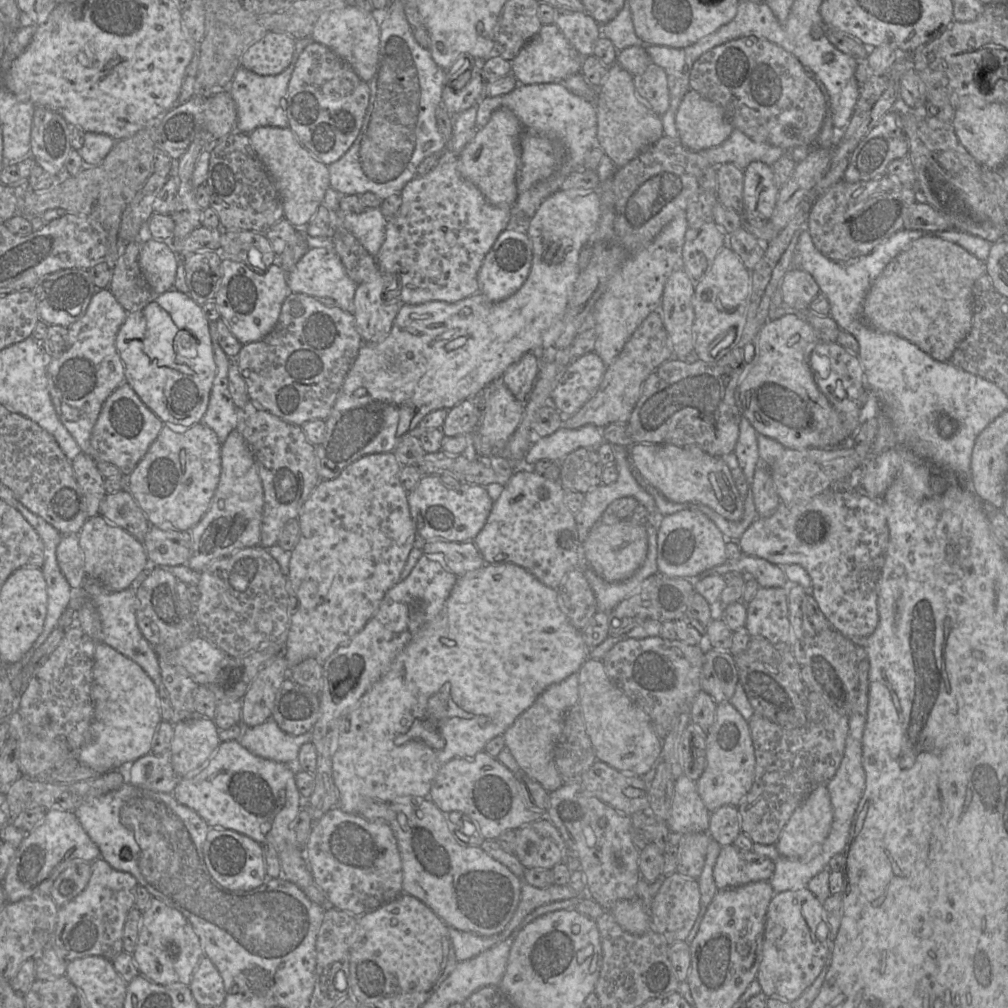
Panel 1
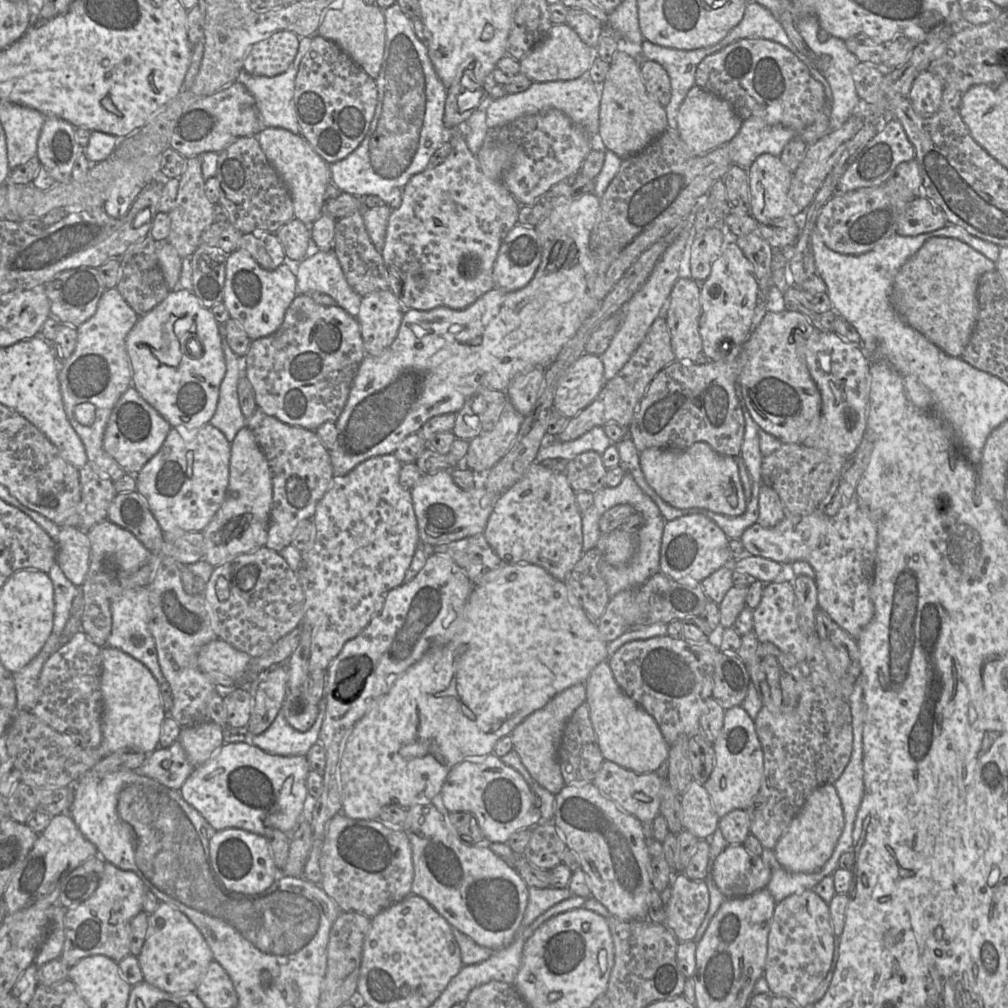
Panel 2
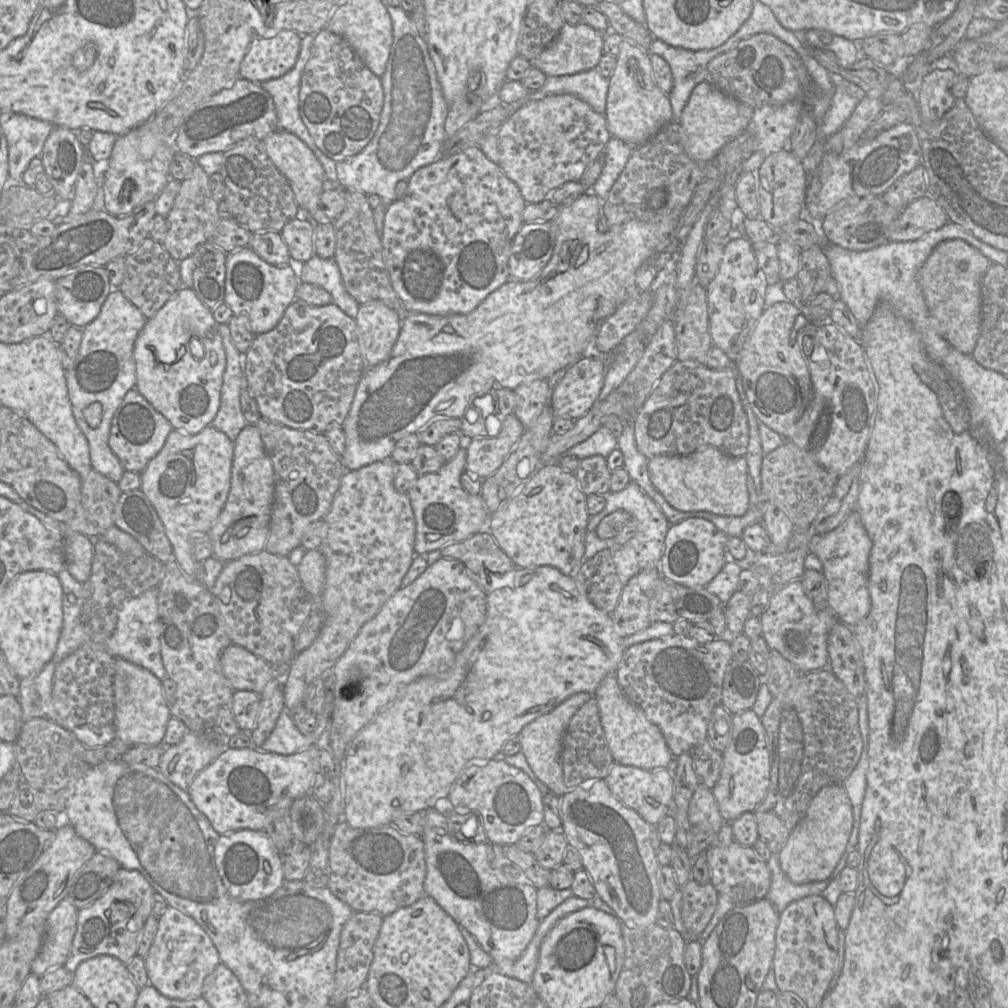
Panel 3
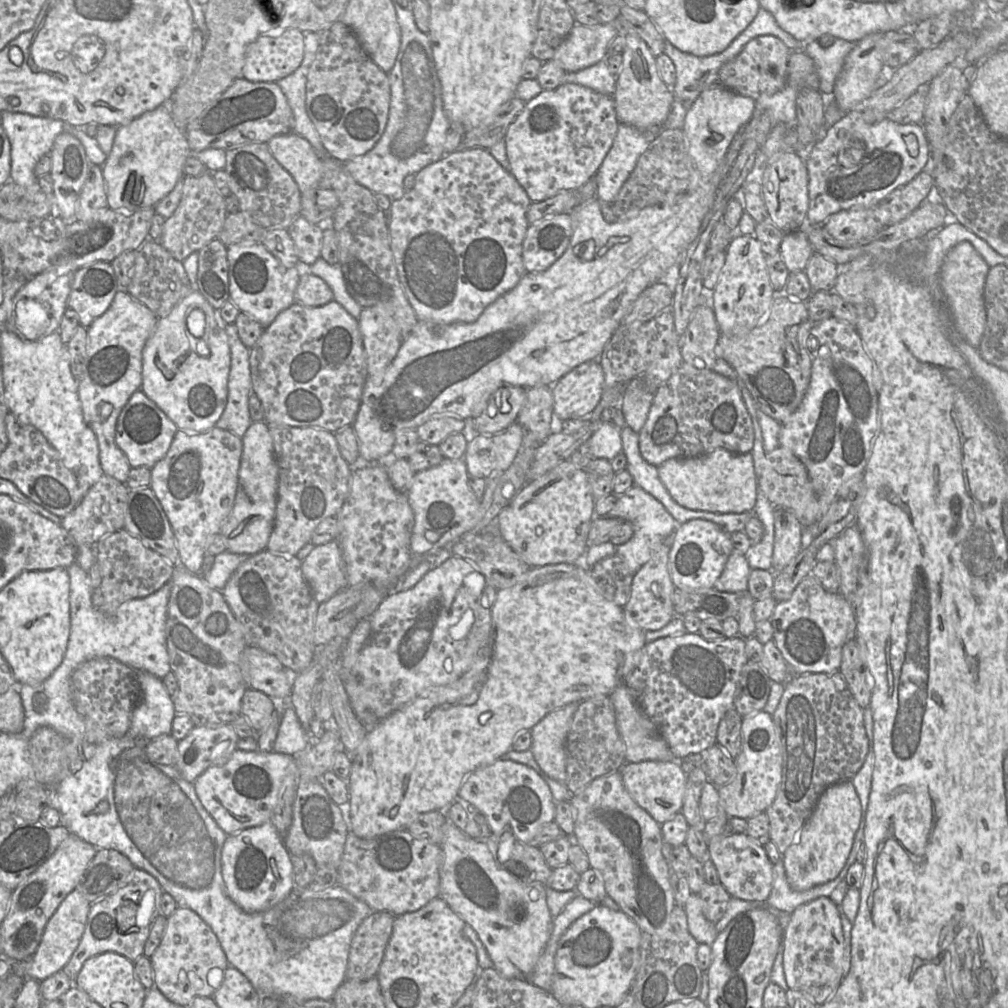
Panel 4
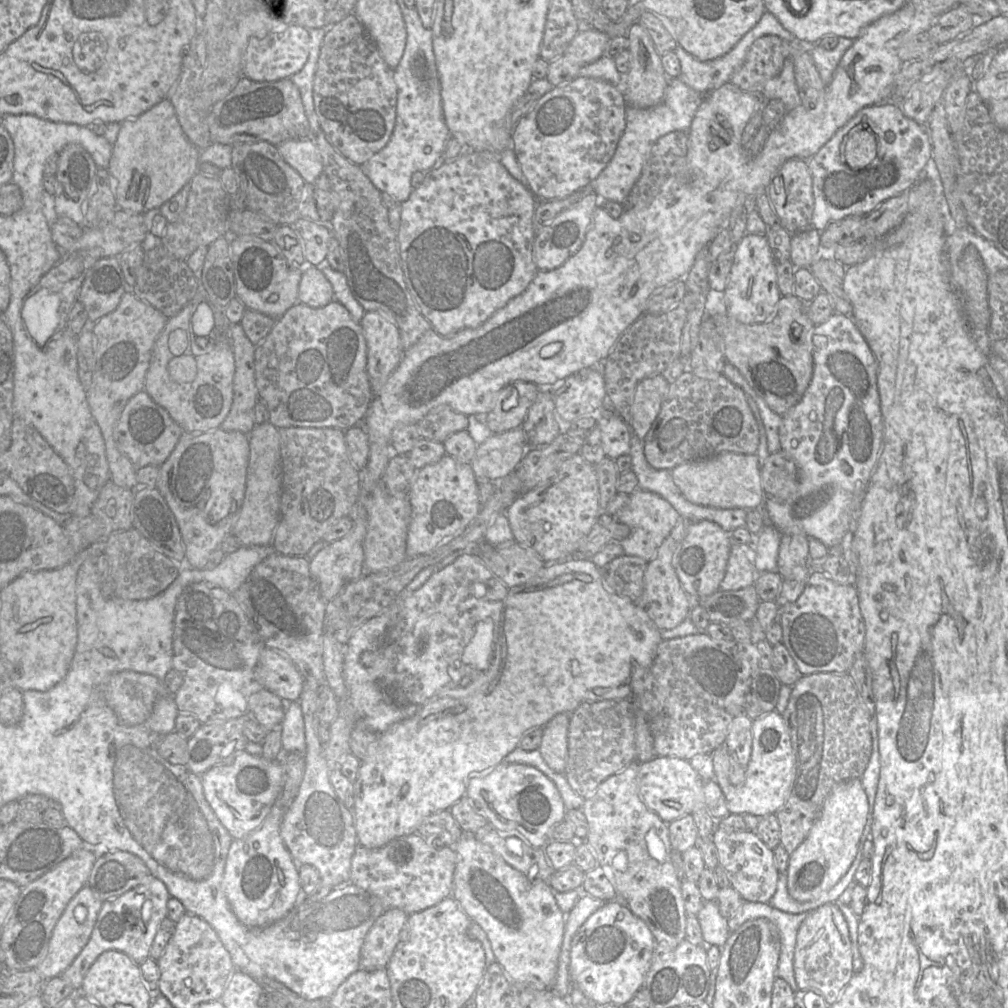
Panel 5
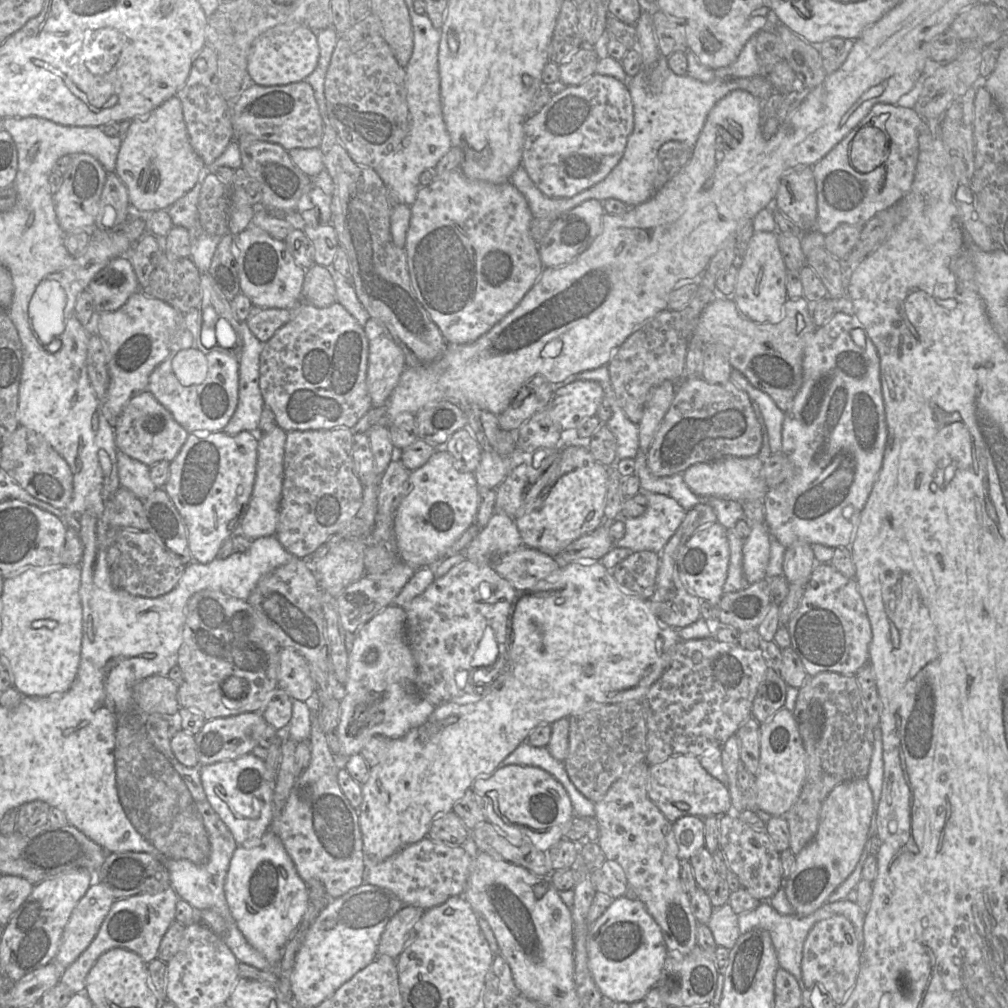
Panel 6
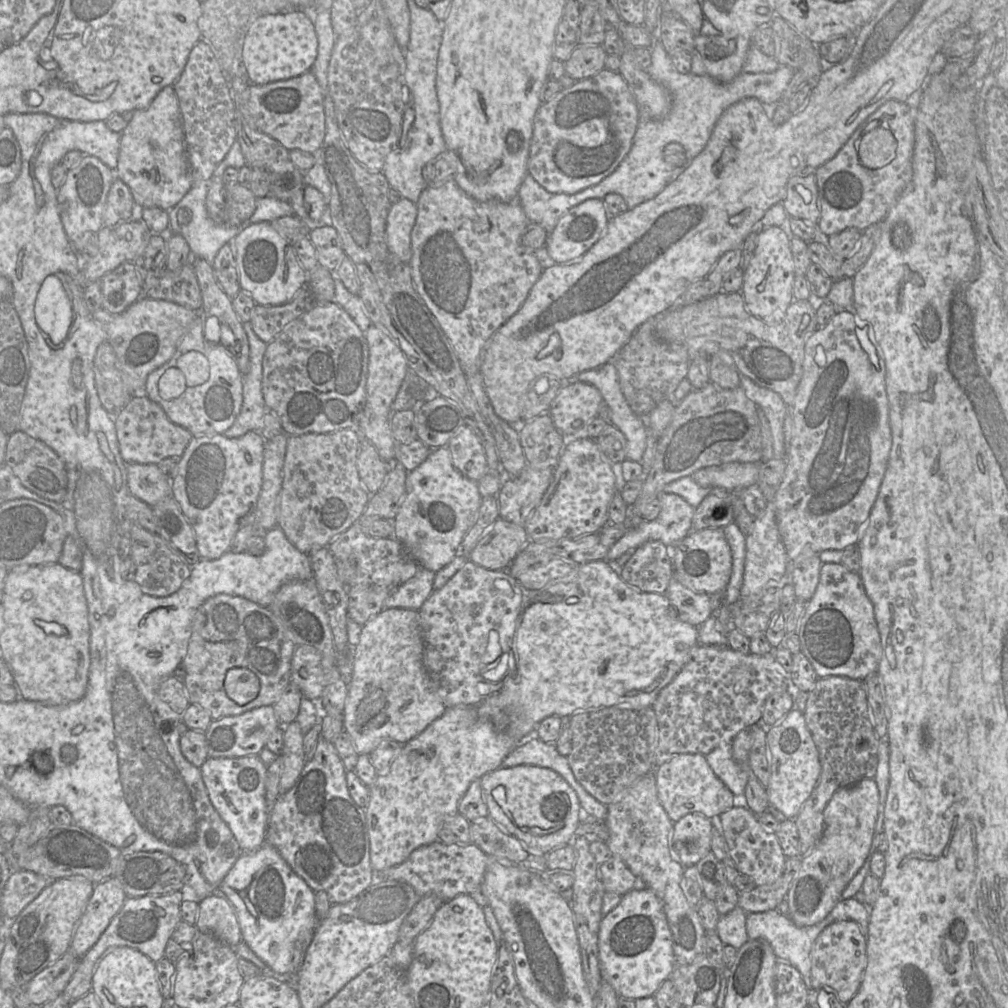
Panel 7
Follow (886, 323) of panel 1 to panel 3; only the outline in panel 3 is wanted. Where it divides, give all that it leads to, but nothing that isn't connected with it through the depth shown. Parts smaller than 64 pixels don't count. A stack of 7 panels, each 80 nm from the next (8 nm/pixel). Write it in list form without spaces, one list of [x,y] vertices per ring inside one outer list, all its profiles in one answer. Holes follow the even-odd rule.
[[[961,239],[938,243],[919,269],[918,281],[934,326],[958,351],[971,355],[981,329],[981,280],[992,262]]]

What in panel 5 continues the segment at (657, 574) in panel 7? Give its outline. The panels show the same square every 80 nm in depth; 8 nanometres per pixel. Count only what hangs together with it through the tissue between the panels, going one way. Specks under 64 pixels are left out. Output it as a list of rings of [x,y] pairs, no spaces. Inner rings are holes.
[[[619,556],[613,559],[604,567],[600,568],[606,586],[619,596],[624,596],[632,601],[636,601],[643,594],[645,583],[644,574],[649,562],[638,556]]]

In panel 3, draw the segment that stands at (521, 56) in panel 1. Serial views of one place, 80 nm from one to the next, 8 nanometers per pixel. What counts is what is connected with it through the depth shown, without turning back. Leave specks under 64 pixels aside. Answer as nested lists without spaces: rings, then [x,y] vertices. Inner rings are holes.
[[[568,24],[561,28],[555,40],[538,56],[531,59],[532,67],[542,71],[547,77],[573,75],[595,68],[603,53],[603,40],[607,33],[601,33],[587,24]]]

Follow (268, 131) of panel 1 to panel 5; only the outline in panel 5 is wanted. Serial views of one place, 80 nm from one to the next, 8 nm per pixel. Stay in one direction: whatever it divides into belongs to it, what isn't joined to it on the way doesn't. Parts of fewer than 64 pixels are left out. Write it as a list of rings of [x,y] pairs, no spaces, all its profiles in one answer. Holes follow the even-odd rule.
[[[287,140],[277,146],[282,158],[294,168],[306,183],[314,185],[323,173],[321,156],[314,140]]]

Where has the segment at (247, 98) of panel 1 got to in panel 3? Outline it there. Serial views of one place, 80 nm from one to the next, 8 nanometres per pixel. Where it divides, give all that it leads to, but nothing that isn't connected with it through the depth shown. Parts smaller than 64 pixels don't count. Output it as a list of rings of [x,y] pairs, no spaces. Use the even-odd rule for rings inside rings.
[[[301,35],[302,36],[302,46],[294,67],[285,75],[280,78],[275,78],[260,83],[261,87],[270,94],[275,105],[277,117],[278,117],[278,129],[285,130],[296,135],[301,139],[315,154],[319,162],[321,163],[325,178],[334,182],[337,182],[337,170],[336,162],[325,155],[315,144],[310,132],[308,131],[306,125],[304,124],[300,111],[299,111],[299,92],[302,73],[304,68],[310,58],[312,46],[314,43],[315,35]]]

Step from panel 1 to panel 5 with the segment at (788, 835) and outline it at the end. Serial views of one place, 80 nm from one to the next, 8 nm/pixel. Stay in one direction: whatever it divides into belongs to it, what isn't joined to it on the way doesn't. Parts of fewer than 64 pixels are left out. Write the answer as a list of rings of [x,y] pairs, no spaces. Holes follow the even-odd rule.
[[[860,779],[832,788],[805,840],[789,856],[787,890],[798,902],[808,902],[830,890],[848,871],[861,847],[868,815],[868,797]]]

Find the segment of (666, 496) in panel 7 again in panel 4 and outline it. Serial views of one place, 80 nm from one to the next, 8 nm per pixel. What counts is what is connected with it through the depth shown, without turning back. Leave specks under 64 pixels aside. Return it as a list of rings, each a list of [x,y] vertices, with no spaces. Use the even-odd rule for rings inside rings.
[[[636,484],[625,493],[618,495],[613,509],[600,517],[620,518],[633,524],[633,537],[628,542],[617,546],[615,555],[623,558],[635,573],[652,558],[656,549],[669,538],[678,525],[660,501]]]

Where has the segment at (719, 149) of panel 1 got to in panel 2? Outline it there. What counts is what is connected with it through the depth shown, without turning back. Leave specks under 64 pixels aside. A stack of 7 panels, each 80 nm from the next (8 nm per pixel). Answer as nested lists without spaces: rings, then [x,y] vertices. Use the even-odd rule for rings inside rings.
[[[757,116],[743,121],[738,133],[726,146],[733,164],[748,169],[760,155],[780,156],[796,131],[783,125],[771,125]]]

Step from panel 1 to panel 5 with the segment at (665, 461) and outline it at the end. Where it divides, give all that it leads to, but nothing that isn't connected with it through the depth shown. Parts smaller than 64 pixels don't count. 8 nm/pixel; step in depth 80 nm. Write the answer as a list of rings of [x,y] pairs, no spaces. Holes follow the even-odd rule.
[[[721,452],[712,457],[678,465],[671,470],[671,474],[683,496],[694,504],[720,509],[750,510],[763,506],[765,501],[761,466],[756,454]]]

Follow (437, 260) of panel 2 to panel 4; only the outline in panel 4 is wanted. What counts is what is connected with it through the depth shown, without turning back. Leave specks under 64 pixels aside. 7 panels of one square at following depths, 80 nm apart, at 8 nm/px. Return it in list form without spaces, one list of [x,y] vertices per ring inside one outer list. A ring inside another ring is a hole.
[[[485,148],[457,149],[452,153],[445,153],[440,160],[426,166],[416,174],[414,187],[405,192],[401,199],[392,201],[389,210],[388,228],[390,246],[399,280],[419,320],[437,325],[447,325],[454,322],[474,322],[489,304],[516,286],[527,273],[523,263],[522,247],[529,226],[527,211],[530,204],[531,200],[515,177],[505,170]]]

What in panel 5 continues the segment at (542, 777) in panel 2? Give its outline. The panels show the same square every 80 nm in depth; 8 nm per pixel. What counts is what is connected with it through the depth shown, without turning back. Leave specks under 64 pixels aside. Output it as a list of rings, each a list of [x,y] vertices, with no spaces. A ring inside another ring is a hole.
[[[560,712],[543,726],[538,748],[547,765],[558,773],[565,773],[567,764],[570,713]]]

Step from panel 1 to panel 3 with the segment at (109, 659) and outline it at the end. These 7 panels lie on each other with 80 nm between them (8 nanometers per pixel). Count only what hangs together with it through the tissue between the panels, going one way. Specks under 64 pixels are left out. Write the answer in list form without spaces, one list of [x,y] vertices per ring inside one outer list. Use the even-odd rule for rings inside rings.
[[[116,658],[113,690],[116,739],[129,747],[163,743],[171,714],[163,693],[162,681],[147,669],[125,659]]]

